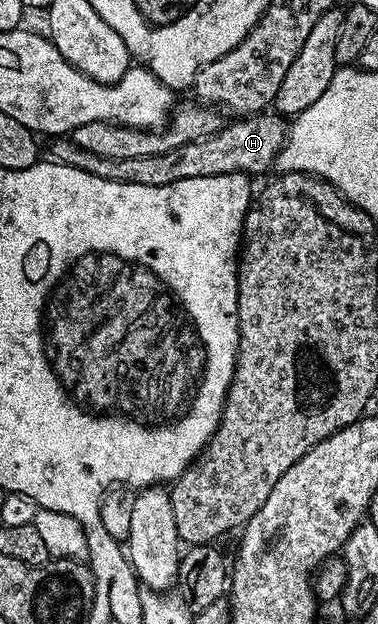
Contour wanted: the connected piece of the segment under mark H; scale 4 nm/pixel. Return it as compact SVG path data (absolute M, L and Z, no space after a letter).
M262 112L238 117L237 122L224 125L218 134L207 136L198 142L183 144L155 156L130 156L127 160L107 160L95 156L95 152L83 152L68 137L61 136L49 146L52 161L62 162L65 166L74 166L88 174L94 174L107 180L126 182L127 184L147 184L162 186L175 184L175 180L195 180L195 176L219 176L220 174L247 174L256 176L264 170L273 170L279 152L285 147L287 122L276 112Z

